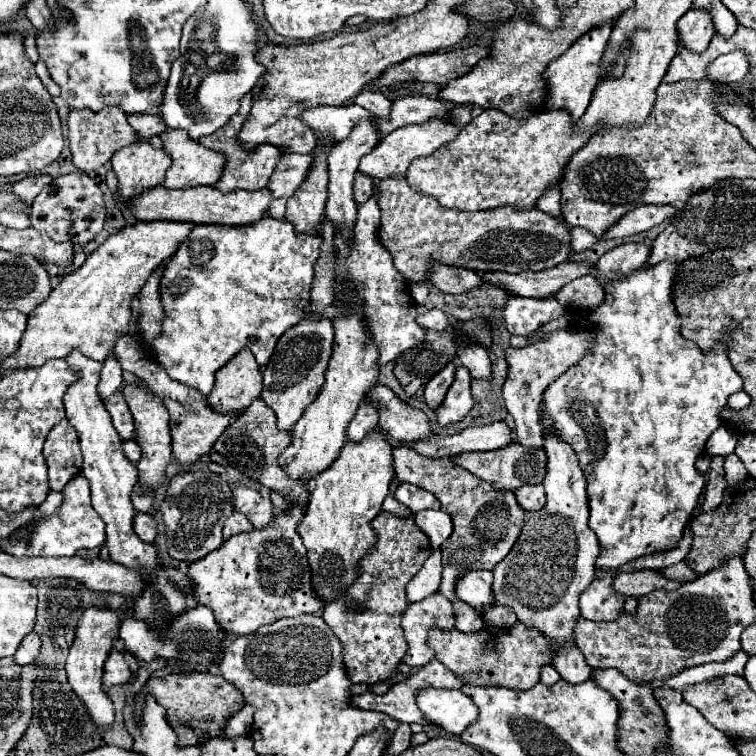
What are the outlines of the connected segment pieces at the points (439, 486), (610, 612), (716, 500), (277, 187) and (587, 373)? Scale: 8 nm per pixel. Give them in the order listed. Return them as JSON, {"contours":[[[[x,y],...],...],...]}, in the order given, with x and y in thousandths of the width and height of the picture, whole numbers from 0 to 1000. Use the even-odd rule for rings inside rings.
{"contours":[[[[525,589],[520,594],[520,607],[522,607],[520,612],[522,628],[530,639],[538,636],[570,649],[583,663],[583,673],[597,681],[599,705],[583,721],[586,766],[581,774],[581,784],[586,790],[594,790],[594,795],[599,795],[604,832],[615,837],[634,835],[639,829],[639,816],[623,800],[618,800],[615,795],[604,790],[602,784],[604,763],[626,753],[652,753],[657,742],[665,742],[692,700],[694,676],[684,668],[679,649],[673,652],[673,649],[652,647],[649,642],[644,642],[644,636],[636,636],[631,628],[620,626],[618,620],[599,615],[597,604],[570,607],[570,604],[554,602],[549,594],[538,589]]],[[[800,758],[798,766],[787,769],[774,779],[766,790],[766,803],[769,813],[774,819],[787,819],[787,821],[811,821],[821,813],[824,808],[824,787],[813,784],[808,776],[808,758]]],[[[943,604],[940,620],[938,620],[938,636],[933,644],[933,657],[925,671],[925,679],[935,679],[935,673],[948,673],[948,668],[954,668],[956,663],[956,649],[959,649],[956,604]]],[[[377,202],[361,226],[356,237],[356,250],[361,255],[358,269],[358,287],[374,290],[377,269],[380,263],[398,247],[403,234],[409,231],[409,224],[414,218],[414,205],[393,205],[393,202]]],[[[877,345],[877,348],[869,348],[856,356],[848,353],[835,366],[800,377],[800,390],[803,390],[800,401],[790,409],[779,409],[771,419],[766,419],[761,425],[763,433],[766,433],[766,425],[792,425],[790,427],[790,454],[787,454],[784,464],[779,464],[763,483],[758,483],[739,501],[734,501],[718,522],[718,541],[734,554],[734,565],[742,573],[742,578],[761,594],[761,599],[766,604],[766,615],[776,634],[776,655],[779,655],[779,673],[782,673],[779,697],[787,702],[787,708],[795,718],[795,734],[790,737],[790,753],[808,755],[848,734],[861,734],[866,729],[880,729],[880,726],[896,724],[896,716],[901,713],[901,705],[903,705],[909,689],[914,687],[917,673],[922,671],[927,647],[933,642],[933,631],[919,620],[919,610],[930,602],[938,575],[954,562],[951,549],[954,549],[954,541],[962,536],[962,525],[967,520],[975,520],[983,515],[983,501],[967,485],[967,478],[962,470],[962,464],[967,462],[967,443],[970,443],[967,433],[959,433],[956,446],[935,464],[925,462],[917,451],[901,446],[901,433],[898,433],[901,422],[896,419],[896,411],[890,409],[890,396],[888,396],[890,372],[896,372],[896,351]]]]}

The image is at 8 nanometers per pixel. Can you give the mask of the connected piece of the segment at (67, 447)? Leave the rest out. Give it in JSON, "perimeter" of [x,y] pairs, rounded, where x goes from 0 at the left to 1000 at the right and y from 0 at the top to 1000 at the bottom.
{"perimeter":[[[89,554],[78,557],[62,575],[57,602],[65,618],[65,644],[81,649],[107,623],[107,594],[99,567]]]}

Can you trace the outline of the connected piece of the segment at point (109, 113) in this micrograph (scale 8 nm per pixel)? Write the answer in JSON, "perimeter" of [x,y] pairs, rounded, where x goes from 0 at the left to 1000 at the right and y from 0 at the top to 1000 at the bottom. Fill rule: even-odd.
{"perimeter":[[[139,142],[131,149],[123,149],[120,144],[94,144],[89,171],[91,171],[89,184],[97,205],[97,218],[112,229],[139,218],[149,208],[149,202],[157,200],[160,194],[171,194],[189,187],[189,181],[181,181],[181,176],[176,176],[173,165],[168,163],[168,149],[157,142]]]}

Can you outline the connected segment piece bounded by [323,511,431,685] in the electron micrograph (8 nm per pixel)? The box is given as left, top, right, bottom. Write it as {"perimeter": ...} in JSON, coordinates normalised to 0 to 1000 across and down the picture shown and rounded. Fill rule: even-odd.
{"perimeter":[[[504,676],[496,684],[496,689],[491,692],[491,697],[499,705],[499,716],[496,716],[493,726],[488,731],[483,731],[483,737],[478,739],[470,769],[462,774],[462,779],[456,779],[456,784],[451,784],[451,790],[446,795],[433,798],[430,808],[427,808],[433,827],[440,832],[440,837],[451,845],[451,851],[456,856],[454,877],[459,882],[464,901],[485,903],[485,906],[493,906],[493,903],[501,903],[501,901],[517,896],[517,890],[525,885],[528,874],[538,864],[536,837],[530,832],[530,816],[536,811],[536,800],[541,800],[536,776],[554,758],[562,739],[570,734],[570,718],[565,713],[565,708],[557,700],[552,700],[546,684],[530,687],[520,679]]]}

